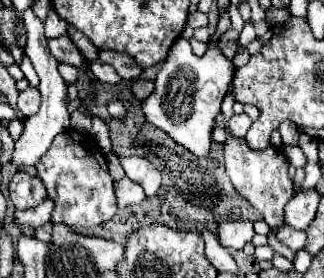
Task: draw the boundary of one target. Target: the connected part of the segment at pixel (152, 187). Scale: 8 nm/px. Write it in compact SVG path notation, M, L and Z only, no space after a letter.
M119 157L121 167L125 169L125 175L139 183L147 197L153 197L159 191L161 183L161 171L157 171L147 159L143 157Z

